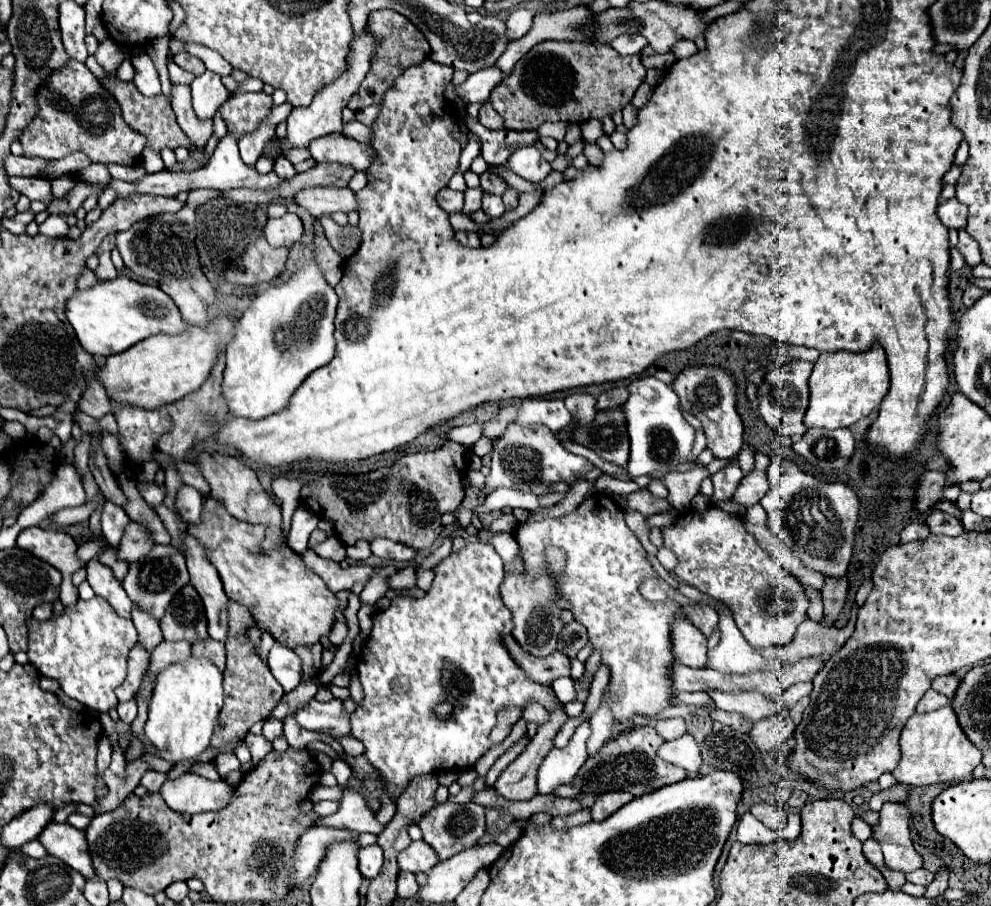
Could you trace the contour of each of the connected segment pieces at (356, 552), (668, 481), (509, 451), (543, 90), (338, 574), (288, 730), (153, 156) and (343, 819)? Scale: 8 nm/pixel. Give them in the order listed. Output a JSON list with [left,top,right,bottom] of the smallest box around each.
[[346,540,372,562],[658,464,710,512],[478,424,590,506],[490,40,646,130],[298,550,374,592],[282,715,344,754],[142,146,164,172],[314,790,384,834]]

